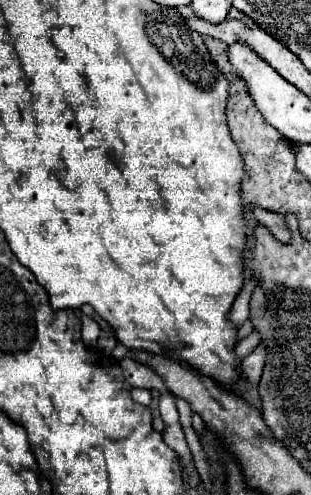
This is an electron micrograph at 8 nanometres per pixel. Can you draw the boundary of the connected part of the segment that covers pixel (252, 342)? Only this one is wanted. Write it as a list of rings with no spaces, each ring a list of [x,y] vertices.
[[[251,332],[247,338],[243,338],[243,340],[235,346],[235,354],[237,354],[237,358],[245,358],[245,356],[249,356],[257,346],[259,346],[257,332]]]

